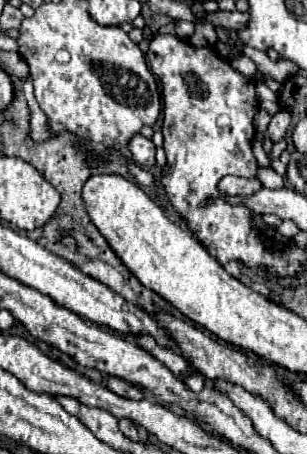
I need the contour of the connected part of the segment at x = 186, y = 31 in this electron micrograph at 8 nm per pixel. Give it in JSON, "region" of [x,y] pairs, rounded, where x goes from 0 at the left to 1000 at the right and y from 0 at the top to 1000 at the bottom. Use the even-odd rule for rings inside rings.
{"region":[[[599,44],[573,48],[573,79],[593,88],[612,88],[632,75],[632,66],[638,66],[632,48],[599,48]]]}

